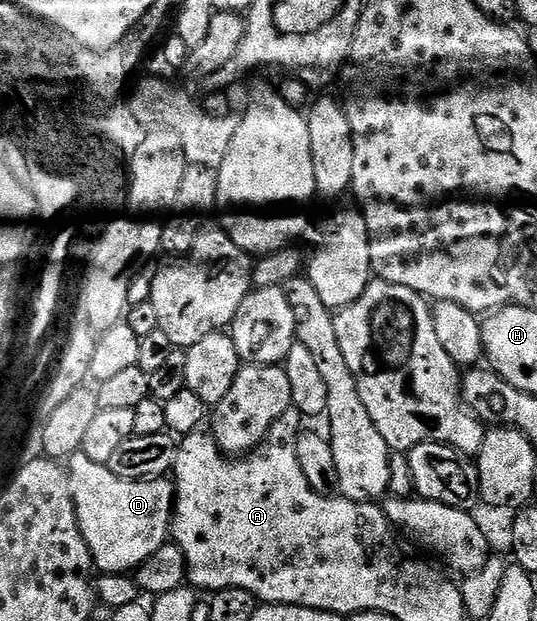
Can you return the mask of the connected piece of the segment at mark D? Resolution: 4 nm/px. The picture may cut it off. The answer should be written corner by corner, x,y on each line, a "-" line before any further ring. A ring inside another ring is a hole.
82,449
76,451
70,459
66,460
65,470
67,472
67,480
69,481
69,493
73,497
73,505
77,513
77,525
81,529
81,537
89,549
91,562
96,572
104,575
126,575
134,572
135,568
140,567
145,561
149,561
149,557
153,557
153,553
157,553
157,549
161,549
163,544
168,542
171,534
171,512
175,509
175,484
170,478
122,479
121,477
117,477
117,473
110,471
104,464
89,461
89,457
85,457

